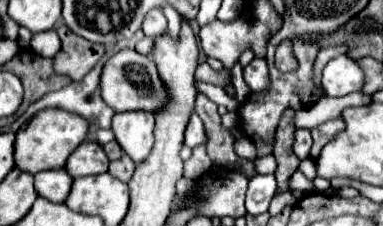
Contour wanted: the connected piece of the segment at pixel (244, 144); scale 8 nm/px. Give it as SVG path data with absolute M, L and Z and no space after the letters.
M249 138L237 140L237 142L235 142L235 152L241 154L243 158L247 158L247 160L255 160L255 156L257 156L255 144L253 144L253 140L249 140Z

